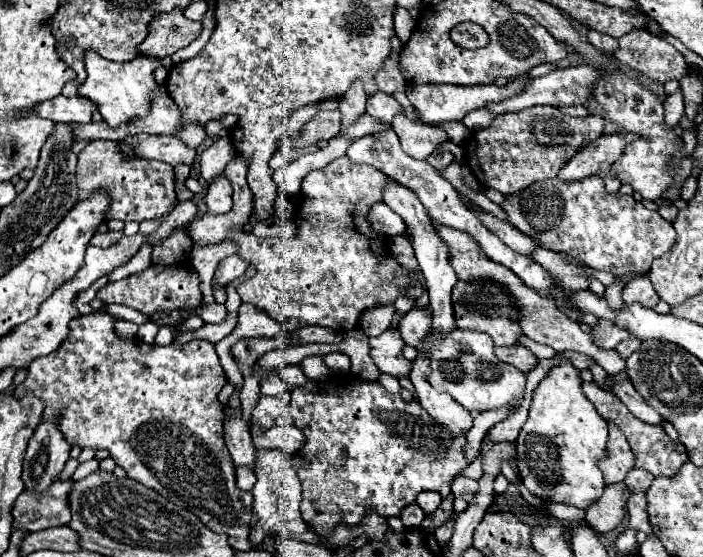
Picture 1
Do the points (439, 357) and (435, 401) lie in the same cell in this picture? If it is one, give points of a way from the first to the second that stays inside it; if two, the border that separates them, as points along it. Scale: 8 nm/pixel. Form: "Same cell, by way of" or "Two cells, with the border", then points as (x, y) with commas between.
Two cells, with the border (420, 357), (424, 356), (426, 359), (429, 359), (428, 381), (431, 383), (431, 386), (435, 390), (449, 394), (455, 401)

